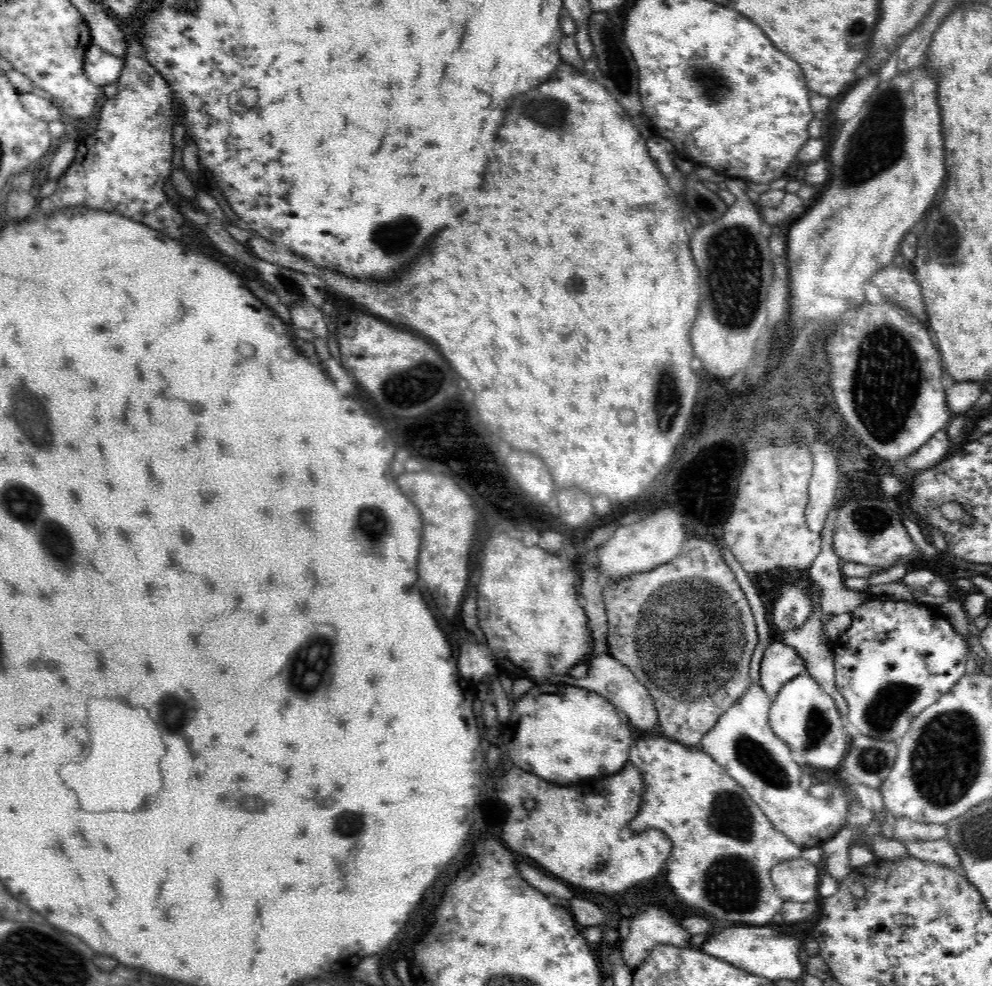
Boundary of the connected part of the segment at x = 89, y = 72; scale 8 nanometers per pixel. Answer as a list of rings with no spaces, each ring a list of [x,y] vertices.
[[[90,45],[85,52],[83,67],[90,82],[96,86],[116,83],[121,75],[125,59],[121,56],[114,56],[103,48]]]

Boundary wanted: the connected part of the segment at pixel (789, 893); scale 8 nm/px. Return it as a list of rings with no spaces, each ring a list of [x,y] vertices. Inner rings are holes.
[[[802,856],[778,863],[771,873],[777,895],[781,896],[785,902],[810,903],[815,901],[821,875],[818,868]]]

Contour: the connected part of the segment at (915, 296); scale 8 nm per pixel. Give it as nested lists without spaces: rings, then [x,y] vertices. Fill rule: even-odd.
[[[893,262],[887,264],[871,278],[871,281],[878,286],[886,300],[900,305],[922,322],[926,322],[922,290],[909,264],[902,267],[894,266]]]

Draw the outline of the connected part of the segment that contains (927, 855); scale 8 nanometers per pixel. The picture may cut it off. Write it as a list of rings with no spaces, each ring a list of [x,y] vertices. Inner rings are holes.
[[[945,839],[926,840],[926,842],[906,842],[904,846],[906,846],[908,853],[912,857],[926,862],[943,864],[943,866],[964,876],[960,857],[956,855],[954,846],[950,845]]]

